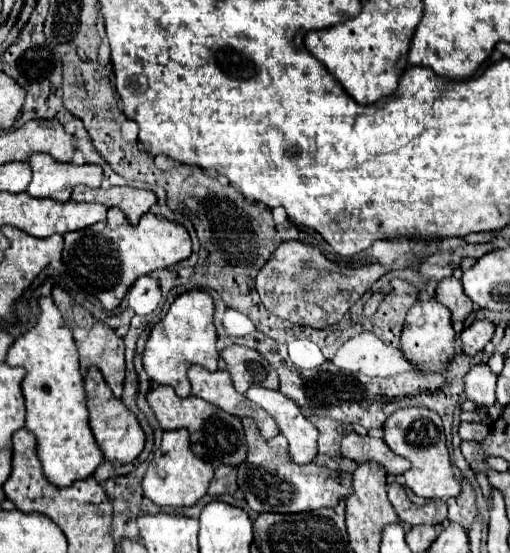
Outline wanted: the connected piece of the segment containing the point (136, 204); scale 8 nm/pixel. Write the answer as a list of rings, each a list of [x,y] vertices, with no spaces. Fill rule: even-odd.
[[[76,187],[72,193],[74,201],[92,201],[92,203],[104,203],[106,207],[120,207],[128,221],[136,225],[144,213],[150,211],[150,207],[158,201],[158,197],[152,191],[146,189],[134,189],[134,187],[110,187],[110,189],[88,189],[88,187]]]

